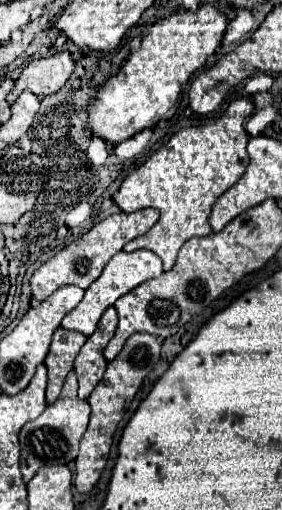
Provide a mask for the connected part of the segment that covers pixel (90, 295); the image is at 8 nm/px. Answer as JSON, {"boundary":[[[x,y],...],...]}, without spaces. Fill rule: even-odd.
{"boundary":[[[138,250],[138,252],[118,252],[104,268],[104,272],[100,274],[100,278],[96,278],[90,288],[86,290],[82,302],[70,312],[66,314],[66,318],[62,320],[62,328],[70,328],[70,330],[76,330],[76,332],[82,332],[84,336],[90,336],[102,316],[102,312],[112,306],[120,296],[124,296],[126,292],[134,290],[138,284],[150,280],[150,278],[156,278],[162,274],[162,260],[154,254],[154,252],[148,252],[148,250]]]}

